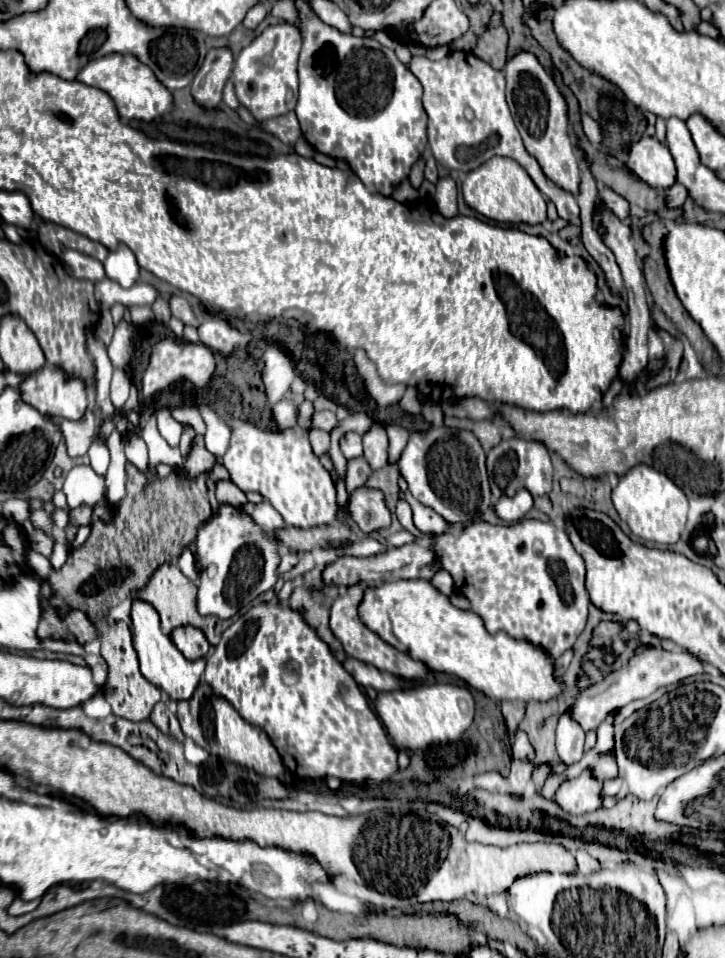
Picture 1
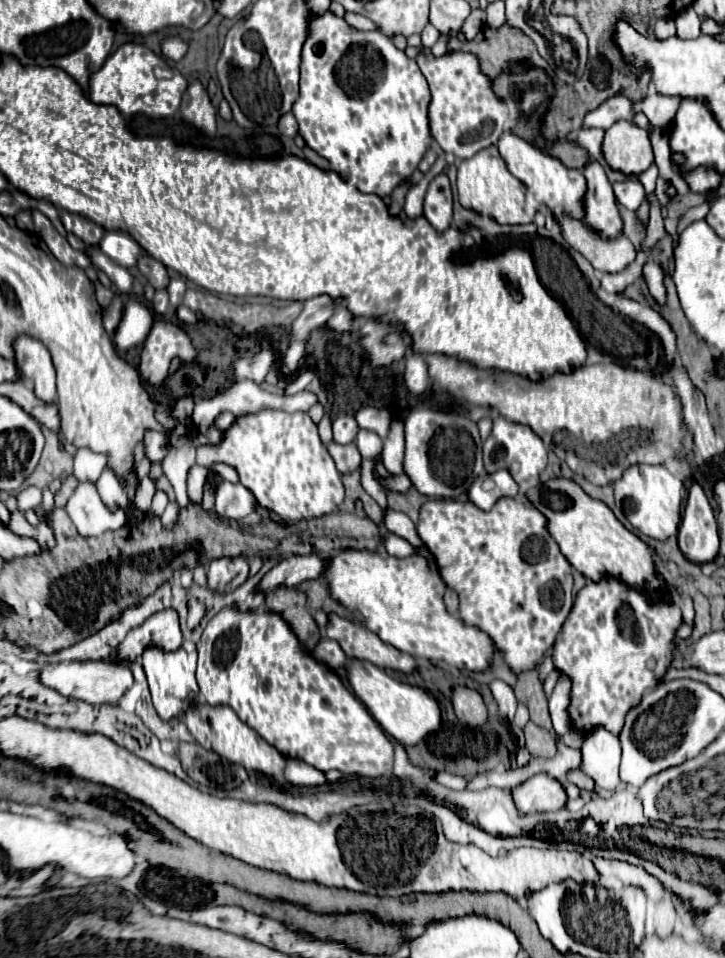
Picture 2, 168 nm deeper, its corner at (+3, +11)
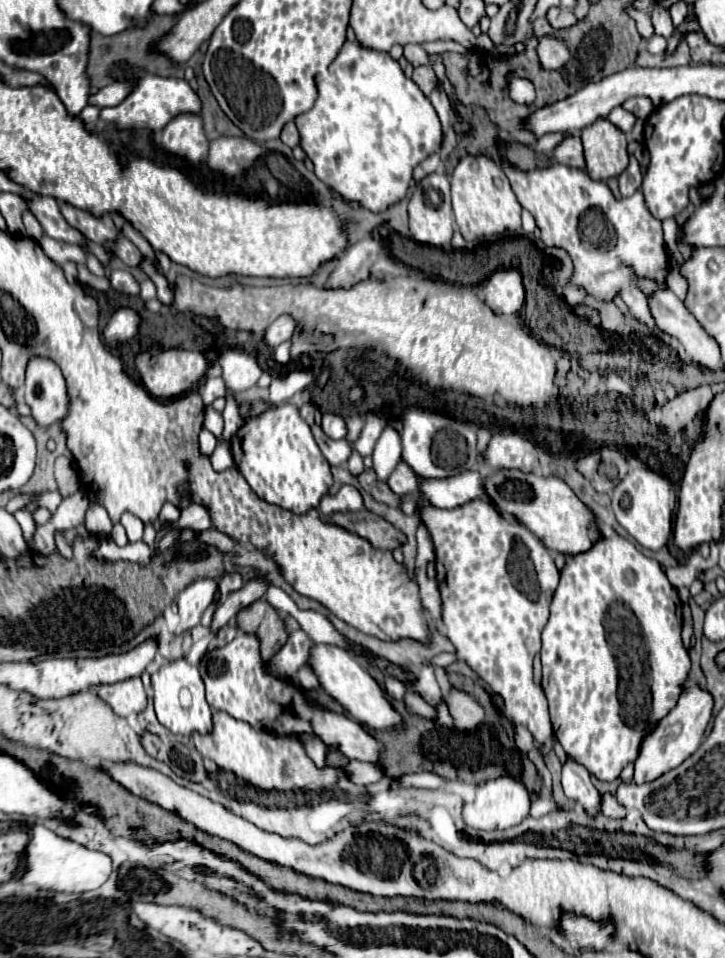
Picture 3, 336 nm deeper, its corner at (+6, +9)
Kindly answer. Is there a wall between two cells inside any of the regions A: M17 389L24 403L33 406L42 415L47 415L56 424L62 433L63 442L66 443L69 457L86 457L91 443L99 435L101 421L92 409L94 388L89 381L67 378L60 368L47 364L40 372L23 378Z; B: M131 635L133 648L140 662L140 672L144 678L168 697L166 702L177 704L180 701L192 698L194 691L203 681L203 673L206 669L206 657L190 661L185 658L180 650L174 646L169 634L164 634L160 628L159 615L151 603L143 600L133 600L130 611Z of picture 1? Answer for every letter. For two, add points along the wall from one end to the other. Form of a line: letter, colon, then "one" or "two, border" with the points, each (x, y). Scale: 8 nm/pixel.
A: two, border (91, 406), (77, 420), (70, 420), (67, 417), (52, 414), (48, 416)
B: one

